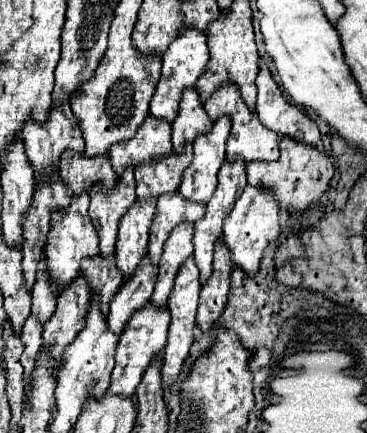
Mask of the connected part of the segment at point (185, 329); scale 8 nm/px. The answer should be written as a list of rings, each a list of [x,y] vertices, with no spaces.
[[[193,259],[185,261],[183,267],[179,269],[177,273],[177,279],[175,279],[175,285],[173,285],[173,293],[169,295],[169,313],[171,313],[171,327],[169,327],[169,341],[167,341],[167,347],[165,347],[165,355],[163,355],[163,367],[161,367],[161,385],[163,387],[171,387],[181,369],[183,369],[183,363],[189,355],[189,349],[195,341],[195,313],[197,313],[197,303],[199,303],[199,289],[201,289],[201,283],[199,283],[199,273],[197,273],[197,265]]]

